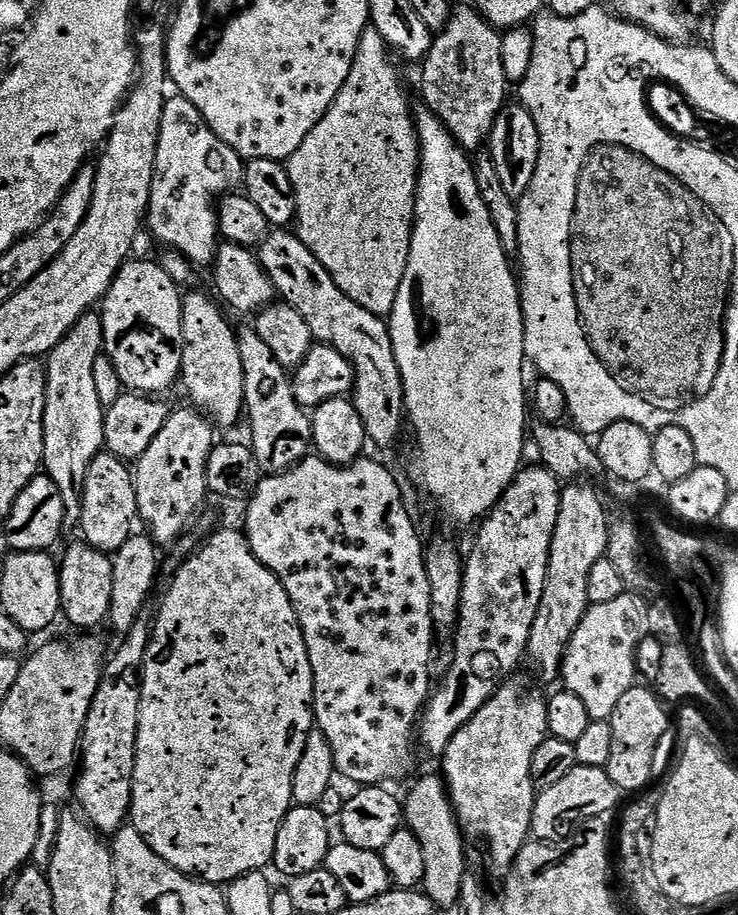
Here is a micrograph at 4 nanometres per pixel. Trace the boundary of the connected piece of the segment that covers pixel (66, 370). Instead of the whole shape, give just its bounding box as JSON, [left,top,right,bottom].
[43,312,104,525]

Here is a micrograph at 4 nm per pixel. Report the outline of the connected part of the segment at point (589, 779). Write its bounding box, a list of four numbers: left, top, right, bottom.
[531,766,622,842]

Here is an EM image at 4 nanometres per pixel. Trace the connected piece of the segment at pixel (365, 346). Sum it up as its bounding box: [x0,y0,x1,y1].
[258,231,406,448]

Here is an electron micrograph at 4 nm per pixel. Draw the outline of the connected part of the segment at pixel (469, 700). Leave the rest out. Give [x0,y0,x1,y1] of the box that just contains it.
[418,466,562,758]

